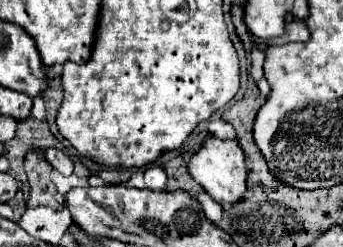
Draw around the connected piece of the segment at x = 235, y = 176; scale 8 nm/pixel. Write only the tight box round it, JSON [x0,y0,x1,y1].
[190,137,248,203]

